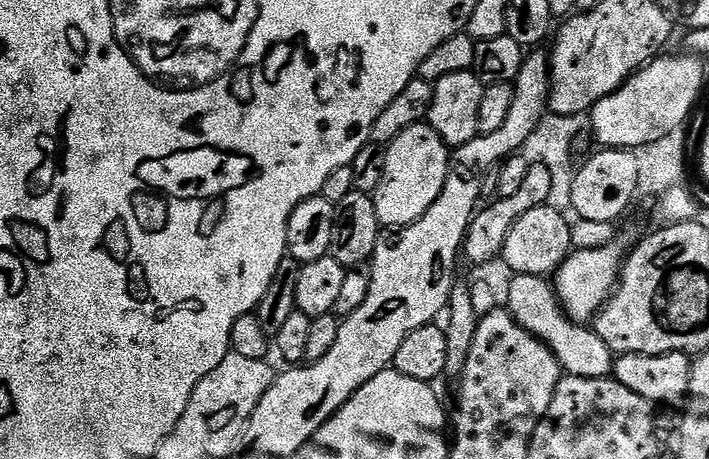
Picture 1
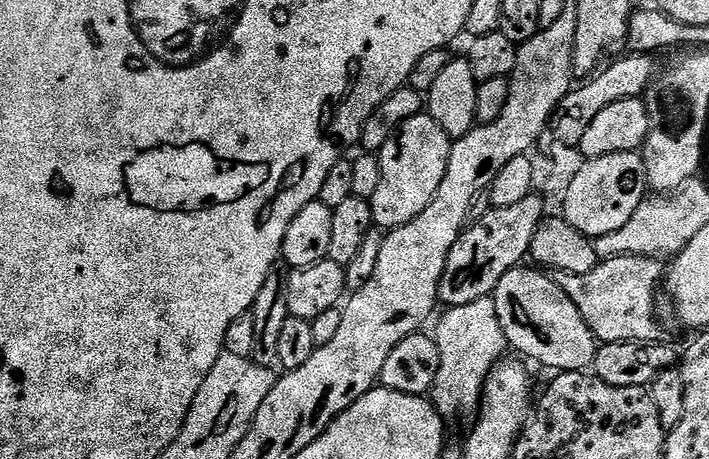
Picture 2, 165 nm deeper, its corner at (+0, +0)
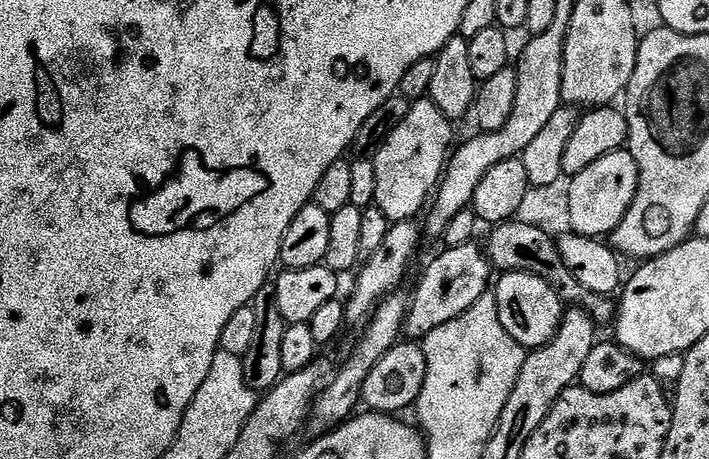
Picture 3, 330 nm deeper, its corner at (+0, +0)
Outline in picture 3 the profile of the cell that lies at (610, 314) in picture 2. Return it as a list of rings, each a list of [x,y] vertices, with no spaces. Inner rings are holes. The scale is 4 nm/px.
[[[518,219],[505,220],[504,223],[495,225],[488,236],[488,248],[486,244],[486,255],[489,264],[497,273],[525,272],[534,274],[546,282],[560,296],[561,301],[568,306],[579,306],[588,312],[597,325],[611,325],[614,320],[614,304],[607,296],[599,296],[582,286],[566,270],[566,262],[562,262],[562,254],[558,254],[556,240],[546,230],[538,230],[538,226],[526,226],[526,222]]]

